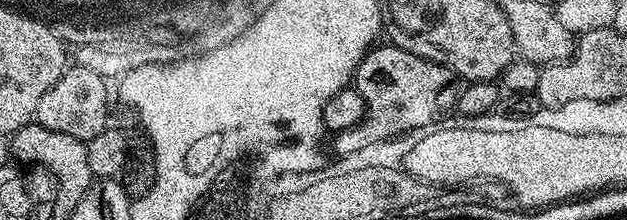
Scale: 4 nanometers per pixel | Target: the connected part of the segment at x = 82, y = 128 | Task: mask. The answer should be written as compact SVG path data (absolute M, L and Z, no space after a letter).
M86 66L76 67L68 67L63 77L47 91L45 98L41 98L41 106L37 108L37 122L57 134L69 134L69 138L86 142L97 138L109 126L107 111L110 110L112 101L109 99L108 81L103 80L101 74Z

